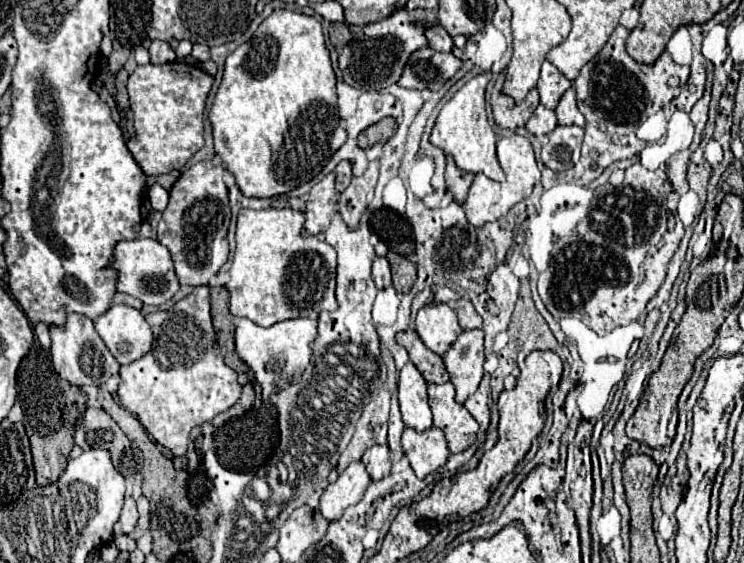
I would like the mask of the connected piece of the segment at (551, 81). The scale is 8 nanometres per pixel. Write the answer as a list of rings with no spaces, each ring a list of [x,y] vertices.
[[[544,61],[542,63],[542,71],[540,71],[540,79],[538,79],[540,103],[544,107],[556,109],[558,99],[562,97],[562,93],[566,89],[570,89],[570,81],[550,61]]]

